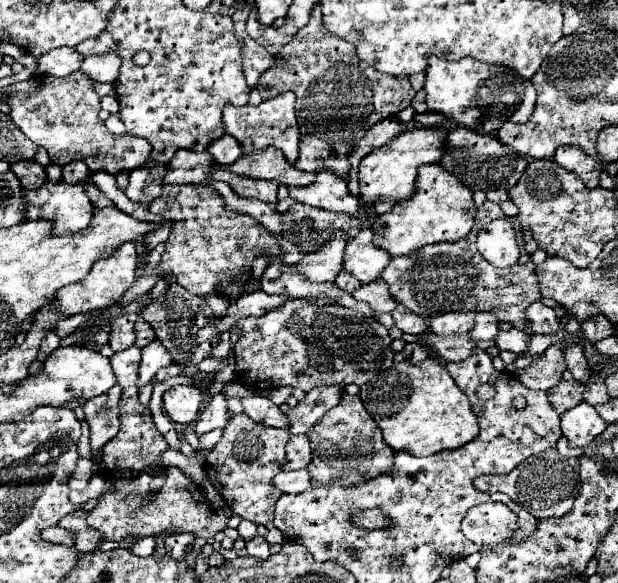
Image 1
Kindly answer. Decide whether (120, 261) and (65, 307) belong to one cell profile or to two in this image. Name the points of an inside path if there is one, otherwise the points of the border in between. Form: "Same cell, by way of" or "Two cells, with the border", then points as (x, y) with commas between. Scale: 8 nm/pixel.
Same cell, by way of (99, 288)

